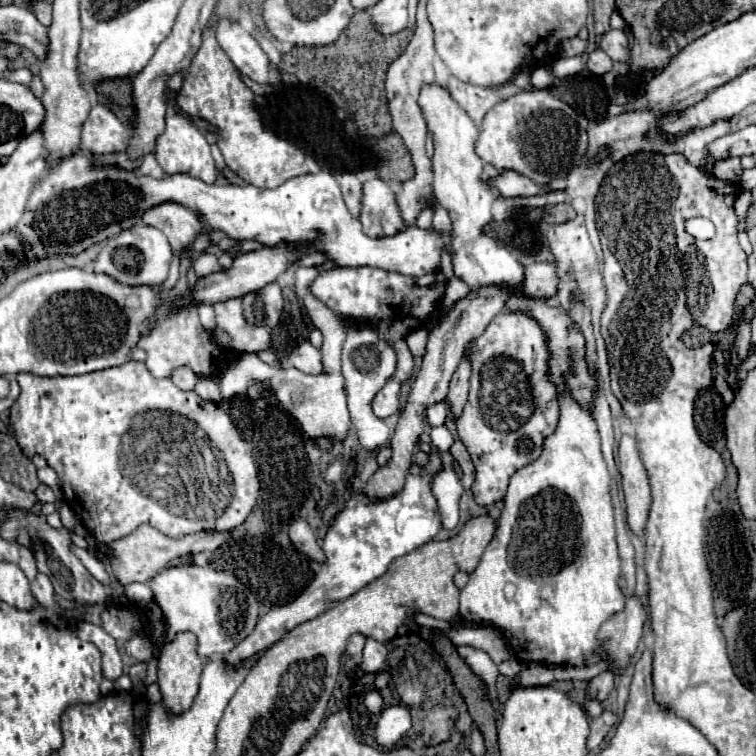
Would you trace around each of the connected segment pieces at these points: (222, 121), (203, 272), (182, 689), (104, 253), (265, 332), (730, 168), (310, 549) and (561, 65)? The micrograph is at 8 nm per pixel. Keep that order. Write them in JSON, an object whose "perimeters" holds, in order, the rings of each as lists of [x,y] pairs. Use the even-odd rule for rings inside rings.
{"perimeters":[[[[211,29],[205,31],[203,45],[193,57],[185,75],[183,89],[177,95],[177,105],[191,117],[201,117],[208,123],[215,123],[219,135],[217,147],[221,149],[227,167],[245,183],[275,189],[293,177],[319,172],[320,165],[315,157],[303,153],[289,141],[279,139],[273,131],[265,129],[261,113],[255,109],[255,95],[239,79],[239,71],[231,65],[223,49],[219,49]]],[[[203,253],[203,255],[199,255],[199,257],[195,259],[195,263],[193,263],[193,269],[195,269],[195,273],[197,273],[199,279],[203,279],[203,277],[207,277],[207,275],[211,275],[211,273],[223,271],[223,267],[219,265],[219,259],[217,259],[213,253]]],[[[189,631],[175,635],[171,641],[167,641],[163,645],[163,651],[159,649],[159,663],[157,663],[159,681],[157,683],[163,693],[163,703],[171,713],[183,713],[191,707],[191,703],[199,691],[201,669],[203,669],[203,663],[197,655],[197,637]]],[[[135,225],[133,229],[119,233],[117,237],[113,237],[111,241],[103,245],[97,259],[93,261],[93,271],[105,273],[123,285],[155,287],[167,279],[171,259],[173,259],[173,251],[169,247],[167,237],[159,229],[149,227],[149,225]]],[[[241,297],[217,303],[215,315],[217,315],[217,327],[225,329],[233,337],[231,347],[235,351],[257,353],[257,351],[265,351],[271,347],[271,329],[259,327],[243,317]]],[[[731,157],[727,161],[719,161],[715,163],[715,169],[713,169],[713,175],[721,181],[727,181],[727,183],[735,183],[741,179],[741,165],[739,165],[739,159],[737,157]]],[[[295,521],[291,527],[289,527],[289,537],[291,537],[291,541],[293,541],[293,545],[301,551],[301,553],[305,553],[305,555],[309,555],[313,561],[317,561],[317,563],[325,563],[325,553],[323,553],[323,549],[319,547],[319,543],[317,543],[317,535],[315,535],[315,531],[309,527],[309,523],[307,521]]],[[[563,57],[563,59],[557,59],[551,67],[551,73],[557,75],[557,77],[569,77],[569,75],[575,75],[579,71],[585,69],[585,61],[583,57]]]]}

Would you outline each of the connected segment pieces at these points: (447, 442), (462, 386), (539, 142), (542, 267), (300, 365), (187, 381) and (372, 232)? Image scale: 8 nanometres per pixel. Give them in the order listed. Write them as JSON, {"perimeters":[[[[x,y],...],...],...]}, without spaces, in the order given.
{"perimeters":[[[[435,427],[431,431],[431,441],[433,441],[433,445],[439,451],[449,451],[451,445],[453,445],[453,441],[455,441],[455,437],[453,437],[453,433],[447,427]]],[[[465,355],[451,379],[449,385],[449,395],[447,401],[451,403],[451,411],[455,417],[459,417],[463,405],[467,403],[467,393],[469,393],[469,377],[471,377],[471,359],[469,355]]],[[[547,89],[521,91],[505,101],[499,101],[483,117],[481,133],[475,141],[475,153],[481,161],[491,163],[499,171],[515,169],[539,181],[567,177],[579,165],[585,149],[587,137],[579,131],[577,113]]],[[[533,263],[525,267],[525,275],[521,285],[517,287],[525,297],[541,299],[555,295],[557,289],[557,273],[553,263]]],[[[303,341],[289,353],[289,363],[309,375],[321,375],[325,373],[323,369],[323,357],[317,347],[313,347],[309,341]]],[[[177,369],[171,375],[171,381],[181,389],[181,391],[193,391],[197,385],[197,377],[195,373],[191,373],[191,369]]],[[[381,179],[367,181],[363,187],[363,211],[361,211],[361,225],[367,237],[391,237],[399,231],[407,229],[401,209],[397,203],[397,195],[401,188],[391,188]]]]}

